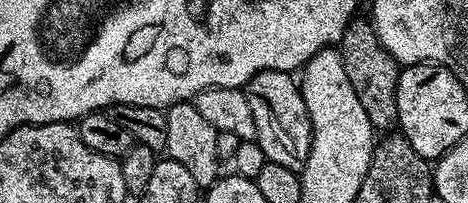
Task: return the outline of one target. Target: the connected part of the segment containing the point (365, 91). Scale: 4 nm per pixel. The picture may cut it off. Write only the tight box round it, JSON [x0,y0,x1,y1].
[339,18,402,133]

